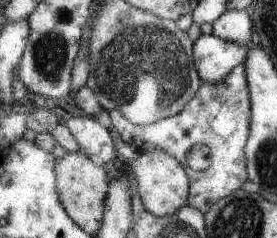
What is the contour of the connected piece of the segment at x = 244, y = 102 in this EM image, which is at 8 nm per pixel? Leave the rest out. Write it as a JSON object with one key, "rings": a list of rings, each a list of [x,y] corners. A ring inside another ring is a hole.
{"rings":[[[242,63],[218,84],[203,82],[196,96],[188,102],[184,110],[167,119],[160,119],[147,125],[137,125],[130,122],[119,110],[108,113],[114,132],[134,150],[145,153],[152,149],[162,149],[183,164],[191,178],[189,205],[206,214],[218,200],[238,191],[249,179],[245,148],[251,135],[251,110],[251,90],[246,65]],[[198,143],[210,146],[211,165],[206,170],[196,172],[189,167],[187,160],[188,152]]]}

